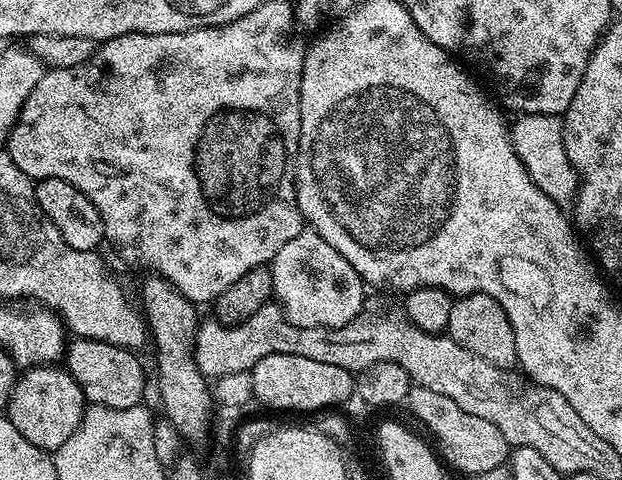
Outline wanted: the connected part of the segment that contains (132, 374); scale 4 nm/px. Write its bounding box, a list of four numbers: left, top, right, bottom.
[64,336,146,410]

